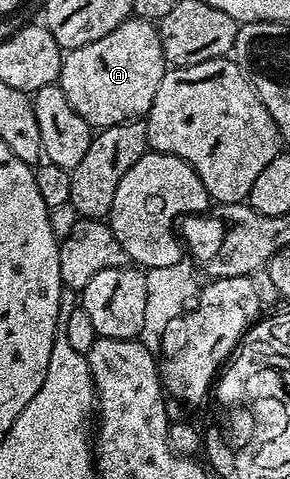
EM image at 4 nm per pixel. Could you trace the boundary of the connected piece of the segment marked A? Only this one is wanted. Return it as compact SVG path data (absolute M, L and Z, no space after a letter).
M130 17L111 29L107 37L99 37L99 41L91 41L91 45L66 50L61 61L59 86L67 101L71 101L71 109L75 109L75 113L79 113L79 117L83 117L83 121L87 121L90 127L100 129L119 125L127 119L148 116L151 101L155 101L159 81L163 81L166 70L167 64L157 27L148 19Z

